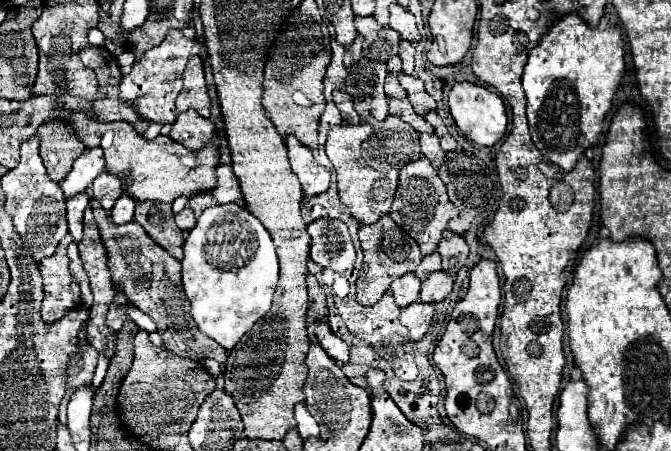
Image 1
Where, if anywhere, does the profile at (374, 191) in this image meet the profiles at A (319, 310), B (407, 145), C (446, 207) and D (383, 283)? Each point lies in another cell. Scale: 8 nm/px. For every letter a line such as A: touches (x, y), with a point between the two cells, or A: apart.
A: apart
B: touches (365, 158)
C: touches (394, 192)
D: touches (381, 216)

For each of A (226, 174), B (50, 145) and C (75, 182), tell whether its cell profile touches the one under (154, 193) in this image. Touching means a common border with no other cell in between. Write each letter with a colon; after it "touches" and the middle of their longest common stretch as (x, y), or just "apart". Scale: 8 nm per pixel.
A: touches (215, 178)
B: touches (72, 131)
C: touches (102, 153)

